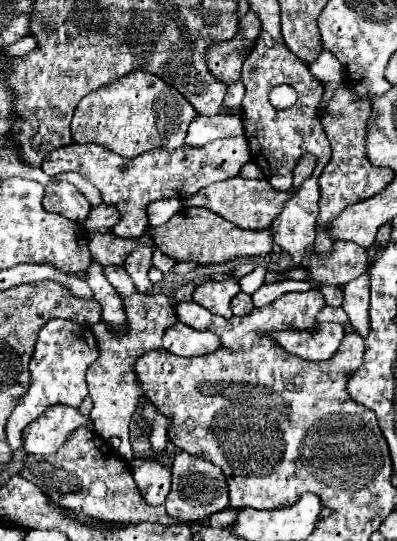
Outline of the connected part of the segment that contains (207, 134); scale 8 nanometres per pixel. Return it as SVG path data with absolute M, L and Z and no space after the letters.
M197 114L191 124L185 138L185 144L189 146L203 146L217 138L233 138L233 136L245 136L243 132L243 118L241 116L203 116Z

